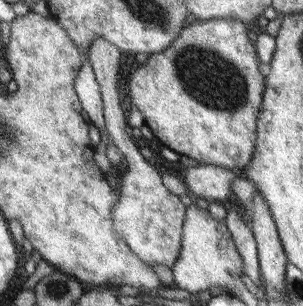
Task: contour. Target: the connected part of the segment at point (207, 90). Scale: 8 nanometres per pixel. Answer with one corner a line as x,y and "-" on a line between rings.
212,19
207,21
196,21
188,24
181,35
164,51
152,54
143,65
132,74
128,82
128,94
142,113
145,125
154,133
161,146
168,147
182,156
194,158
200,164
215,164
224,168
242,170
248,167
253,160
254,151
257,150
257,117
259,116
260,104
262,104
262,92
264,90
264,78
258,72
258,56
254,50
254,44
250,42
246,34
244,22
238,19

